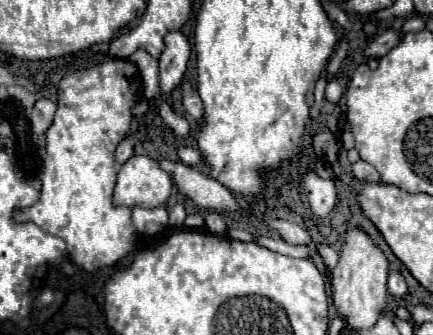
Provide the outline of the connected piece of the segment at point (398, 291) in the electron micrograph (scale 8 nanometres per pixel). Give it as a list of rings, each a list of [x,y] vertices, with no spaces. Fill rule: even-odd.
[[[391,269],[391,273],[389,273],[389,283],[387,283],[387,287],[389,287],[389,293],[391,293],[397,301],[401,301],[401,299],[405,297],[405,293],[407,293],[405,277],[403,277],[399,271],[395,271],[395,269]]]

